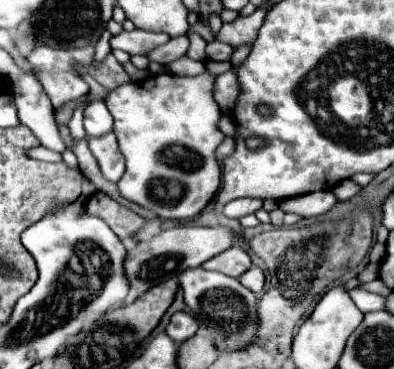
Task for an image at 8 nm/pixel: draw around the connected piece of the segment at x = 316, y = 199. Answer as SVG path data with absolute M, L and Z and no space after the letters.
M320 190L303 195L303 197L281 201L279 207L285 213L299 213L303 217L317 217L317 215L327 213L337 202L337 198L331 191Z

